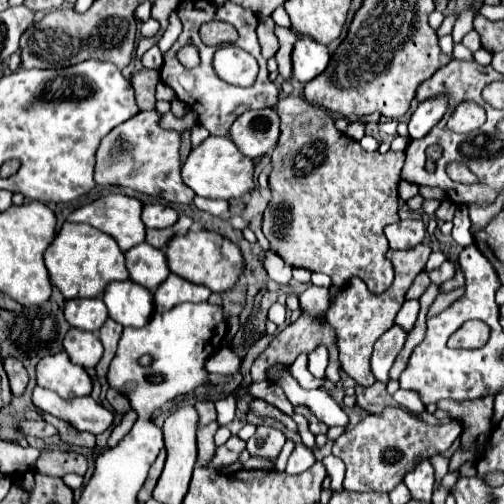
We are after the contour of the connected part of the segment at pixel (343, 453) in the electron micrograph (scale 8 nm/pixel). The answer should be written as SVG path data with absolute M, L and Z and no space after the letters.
M385 407L377 415L367 415L333 443L333 455L343 459L347 465L344 489L389 493L423 459L447 451L461 435L461 431L463 427L457 423L457 419L451 419L445 425L429 425L401 407Z

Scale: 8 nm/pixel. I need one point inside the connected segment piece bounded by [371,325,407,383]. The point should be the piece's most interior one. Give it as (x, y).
(386, 349)

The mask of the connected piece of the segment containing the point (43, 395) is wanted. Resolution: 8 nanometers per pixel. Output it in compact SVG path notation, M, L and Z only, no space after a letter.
M35 387L31 399L33 399L33 405L39 407L41 411L67 421L77 431L89 431L93 435L107 431L115 417L109 409L99 405L91 395L77 397L77 399L61 399L53 391Z

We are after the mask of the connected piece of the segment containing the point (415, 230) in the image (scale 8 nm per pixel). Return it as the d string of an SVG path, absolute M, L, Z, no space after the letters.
M405 219L385 227L389 249L411 249L425 239L425 223L421 219Z

